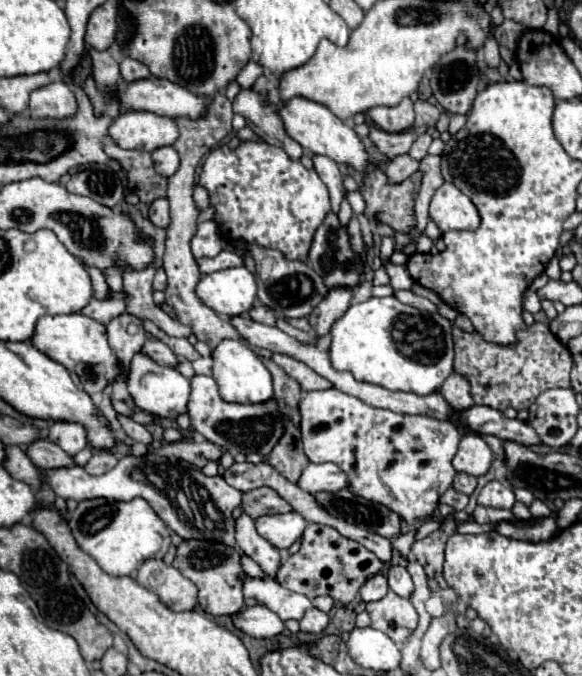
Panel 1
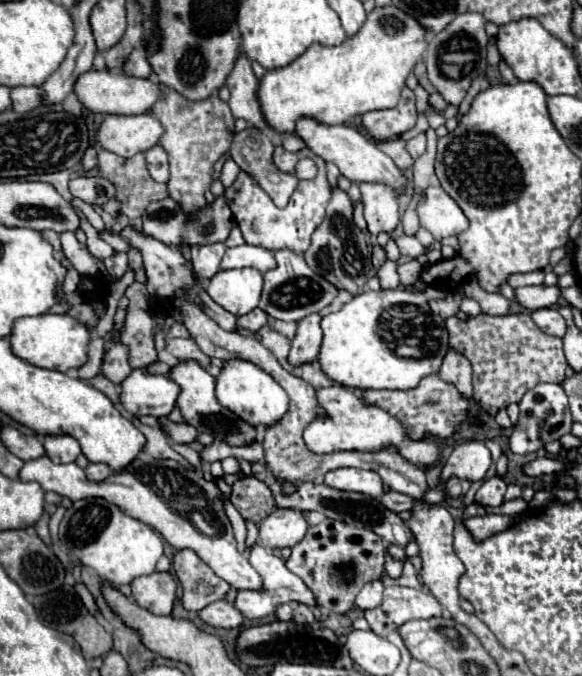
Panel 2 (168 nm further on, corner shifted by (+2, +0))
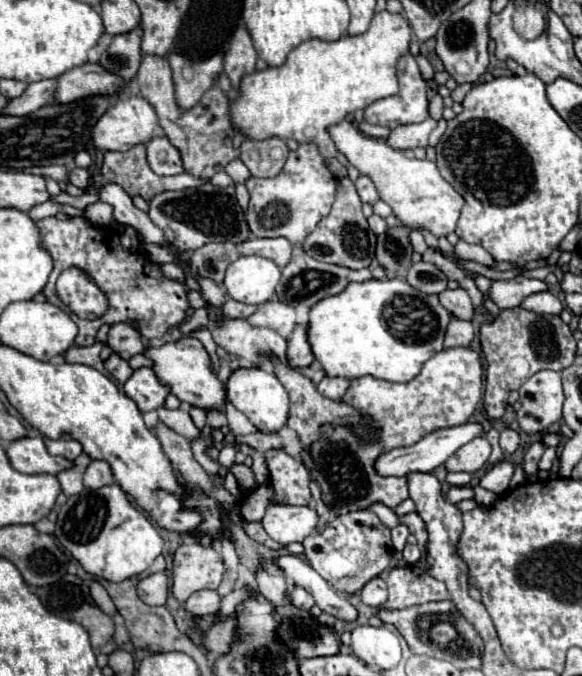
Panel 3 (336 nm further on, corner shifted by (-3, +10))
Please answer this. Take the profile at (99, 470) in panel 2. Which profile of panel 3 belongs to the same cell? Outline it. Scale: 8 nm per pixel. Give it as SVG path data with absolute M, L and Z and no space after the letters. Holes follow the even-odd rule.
M93 460L89 464L89 468L85 470L85 478L83 478L83 484L85 488L89 490L97 490L97 488L103 488L107 484L113 484L113 472L109 468L107 462L103 460Z

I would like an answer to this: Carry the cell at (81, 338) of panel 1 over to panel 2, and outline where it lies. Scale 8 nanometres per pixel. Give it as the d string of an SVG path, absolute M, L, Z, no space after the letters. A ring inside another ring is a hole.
M40 314L40 316L28 316L16 320L16 330L8 338L12 344L12 350L22 360L40 366L50 368L58 372L68 372L70 368L80 368L88 362L88 346L92 342L94 334L86 324L80 320L64 314Z

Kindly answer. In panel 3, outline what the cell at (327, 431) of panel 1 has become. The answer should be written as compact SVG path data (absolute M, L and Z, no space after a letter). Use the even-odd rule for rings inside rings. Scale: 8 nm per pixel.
M325 376L319 384L317 384L317 390L329 398L329 400L339 400L349 388L349 380L347 378L329 378Z

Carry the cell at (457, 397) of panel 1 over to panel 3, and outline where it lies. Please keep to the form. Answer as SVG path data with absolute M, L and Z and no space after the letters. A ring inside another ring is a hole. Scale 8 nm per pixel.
M451 316L447 332L445 332L445 346L453 348L453 346L469 346L473 340L473 324L467 320L459 320L457 316Z

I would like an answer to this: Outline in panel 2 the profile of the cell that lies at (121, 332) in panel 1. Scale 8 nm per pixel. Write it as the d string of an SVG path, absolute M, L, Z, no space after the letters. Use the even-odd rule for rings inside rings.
M116 340L108 354L104 356L104 364L102 364L102 374L112 380L114 384L120 384L128 374L132 372L130 364L128 364L128 346L122 344L120 340Z

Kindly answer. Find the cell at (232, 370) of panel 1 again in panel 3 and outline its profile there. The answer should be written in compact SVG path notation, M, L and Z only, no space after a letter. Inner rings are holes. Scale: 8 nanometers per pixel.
M239 368L231 374L231 378L227 382L227 398L263 434L279 432L287 424L289 394L285 392L283 384L277 380L275 374L269 374L261 368Z

